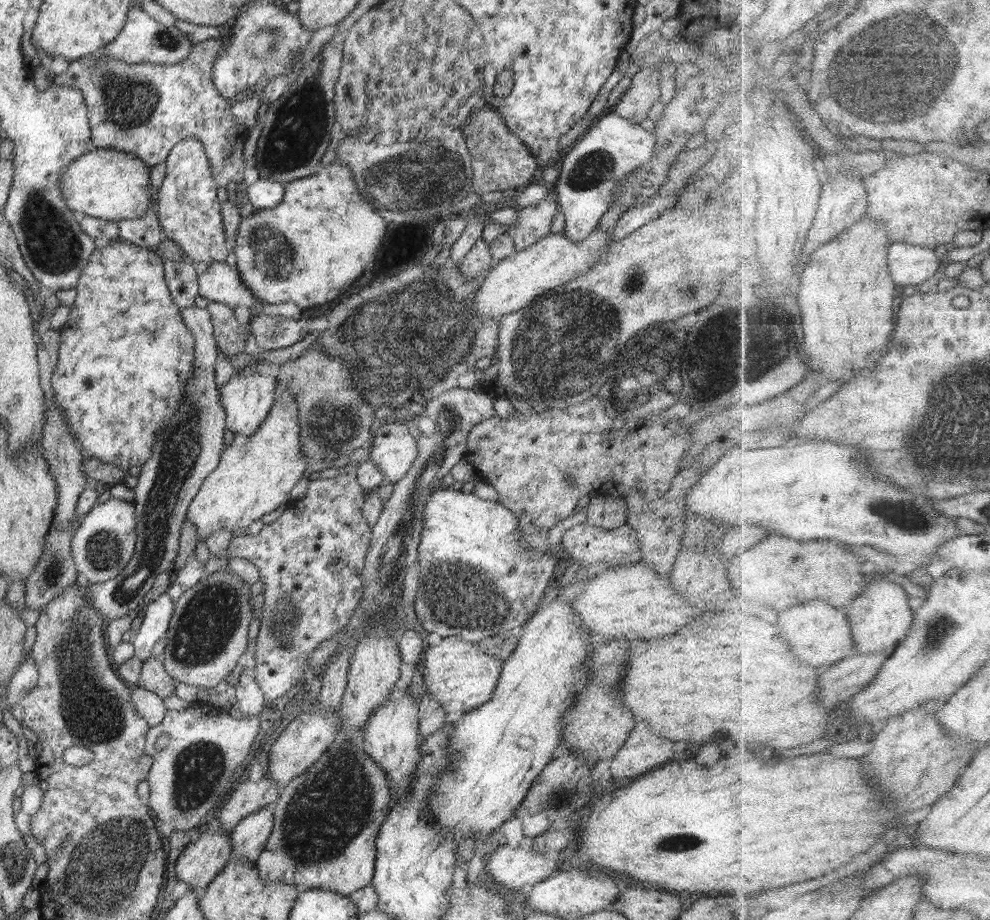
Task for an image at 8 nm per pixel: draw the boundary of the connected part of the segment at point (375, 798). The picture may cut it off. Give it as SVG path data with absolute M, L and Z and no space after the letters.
M334 741L314 765L284 787L284 793L273 806L242 818L232 829L232 860L255 862L262 883L282 881L296 885L298 894L310 889L326 889L350 896L373 880L376 837L391 804L390 785L384 769L354 743Z

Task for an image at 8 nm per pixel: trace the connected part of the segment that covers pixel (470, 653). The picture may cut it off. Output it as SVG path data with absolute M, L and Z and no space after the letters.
M459 637L443 638L438 646L425 650L423 678L426 694L442 703L451 717L463 716L473 708L482 706L494 694L500 678L502 660L485 654L476 643L465 642Z

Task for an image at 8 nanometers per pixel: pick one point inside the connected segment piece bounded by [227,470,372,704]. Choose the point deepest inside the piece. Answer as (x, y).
(310, 558)

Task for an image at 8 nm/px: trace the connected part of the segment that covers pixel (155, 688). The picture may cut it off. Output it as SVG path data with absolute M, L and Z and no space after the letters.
M149 657L143 662L136 686L150 690L164 699L175 694L177 684L177 680L164 669L160 657Z

